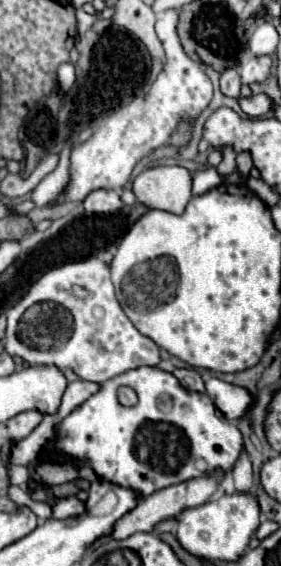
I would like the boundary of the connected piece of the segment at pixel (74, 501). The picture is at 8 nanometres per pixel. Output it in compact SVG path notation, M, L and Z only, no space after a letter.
M68 497L68 499L56 499L54 505L54 519L64 519L72 517L76 513L84 513L84 503L78 497Z

